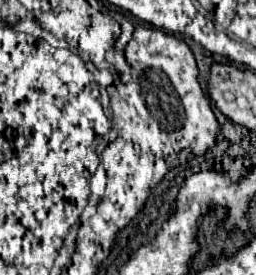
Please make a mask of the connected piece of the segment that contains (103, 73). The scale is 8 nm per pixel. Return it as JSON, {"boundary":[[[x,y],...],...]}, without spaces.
{"boundary":[[[91,62],[86,63],[87,66],[89,66],[90,69],[93,68],[93,74],[94,74],[94,79],[96,83],[98,84],[98,89],[100,93],[102,94],[103,97],[103,107],[106,103],[109,103],[109,96],[107,92],[107,87],[111,85],[111,83],[114,83],[114,75],[110,73],[107,70],[99,70],[95,68],[95,65],[92,65]]]}

